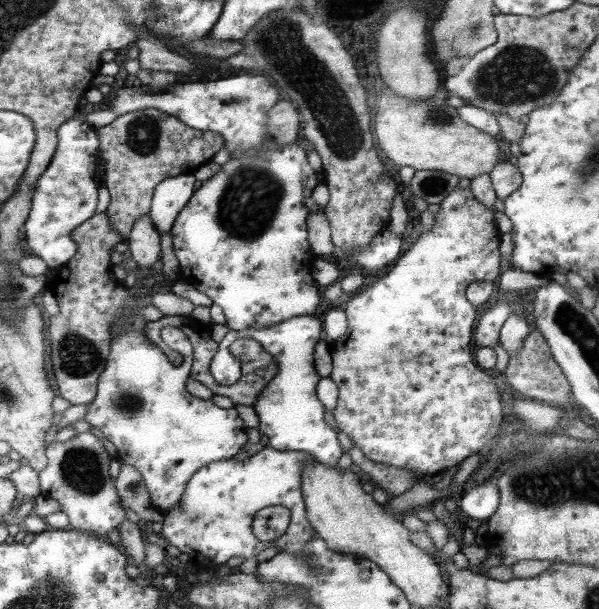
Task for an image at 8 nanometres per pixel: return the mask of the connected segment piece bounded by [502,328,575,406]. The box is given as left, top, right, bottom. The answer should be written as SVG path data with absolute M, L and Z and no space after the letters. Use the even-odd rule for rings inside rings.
M531 328L526 338L523 338L519 351L509 356L509 363L502 378L507 387L512 387L514 392L518 391L524 397L545 400L556 406L566 404L569 400L575 399L572 394L573 388L567 379L567 375L555 361L551 347L539 329Z

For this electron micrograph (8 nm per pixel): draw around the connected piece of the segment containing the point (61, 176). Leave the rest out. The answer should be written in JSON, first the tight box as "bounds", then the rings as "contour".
{"bounds":[24,116,100,270],"contour":[[[84,116],[72,117],[58,130],[58,151],[51,166],[38,180],[32,194],[31,214],[24,227],[24,244],[28,244],[34,255],[40,257],[47,266],[54,270],[66,264],[76,254],[77,245],[72,235],[82,224],[95,216],[98,204],[99,177],[96,174],[100,165],[98,129],[90,125]]]}

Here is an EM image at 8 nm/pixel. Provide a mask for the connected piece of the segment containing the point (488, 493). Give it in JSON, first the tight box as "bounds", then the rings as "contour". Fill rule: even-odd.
{"bounds":[458,482,499,522],"contour":[[[486,482],[484,486],[482,483],[474,484],[458,503],[461,505],[461,512],[486,522],[499,507],[499,490],[492,486],[492,482]]]}

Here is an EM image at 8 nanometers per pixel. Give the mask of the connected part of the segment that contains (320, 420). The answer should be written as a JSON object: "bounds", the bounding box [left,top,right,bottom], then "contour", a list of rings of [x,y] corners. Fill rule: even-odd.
{"bounds":[211,314,342,468],"contour":[[[313,314],[306,316],[292,317],[285,320],[283,323],[273,324],[266,328],[247,328],[246,330],[234,331],[229,330],[220,342],[220,350],[216,351],[216,354],[211,362],[211,373],[215,377],[215,380],[225,387],[234,384],[240,378],[241,365],[238,359],[234,357],[228,350],[228,347],[234,340],[238,338],[252,338],[261,344],[261,347],[272,354],[278,361],[279,371],[270,383],[270,387],[264,391],[262,401],[253,404],[253,408],[259,418],[259,430],[266,436],[265,441],[267,445],[273,449],[280,449],[282,452],[296,451],[307,452],[312,457],[315,457],[317,462],[330,465],[334,468],[338,464],[338,460],[342,458],[342,448],[340,448],[340,442],[338,442],[338,434],[334,428],[330,428],[324,420],[324,407],[322,403],[316,398],[316,382],[320,380],[320,376],[316,374],[316,368],[314,368],[314,358],[312,358],[312,350],[314,350],[314,344],[318,342],[320,338],[320,332],[322,332],[322,322]]]}

